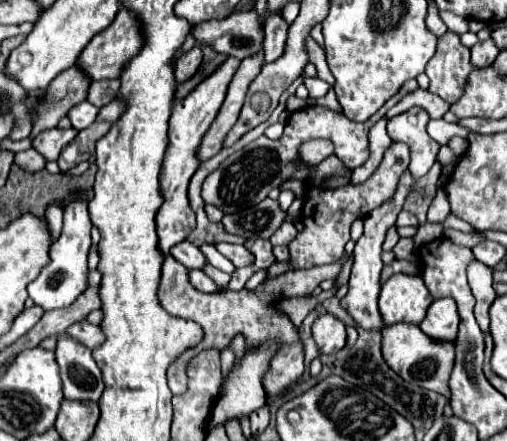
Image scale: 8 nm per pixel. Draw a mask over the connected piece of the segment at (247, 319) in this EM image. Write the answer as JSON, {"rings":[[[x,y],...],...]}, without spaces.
{"rings":[[[345,253],[337,263],[321,265],[313,269],[303,271],[287,271],[287,275],[279,275],[279,279],[267,279],[257,289],[241,289],[241,291],[217,291],[217,293],[201,293],[195,287],[191,287],[187,269],[175,261],[171,255],[167,255],[167,261],[163,263],[161,271],[161,285],[159,285],[159,301],[167,313],[183,319],[191,319],[199,323],[205,331],[205,339],[201,341],[199,351],[219,347],[225,349],[233,341],[235,335],[243,335],[247,347],[259,347],[259,343],[267,343],[267,339],[279,339],[279,351],[271,357],[271,367],[263,375],[263,387],[267,393],[267,399],[275,399],[283,391],[289,389],[289,385],[297,383],[299,377],[305,371],[305,353],[299,329],[293,325],[293,321],[279,311],[279,301],[287,297],[309,297],[311,291],[319,287],[319,283],[327,277],[335,277],[341,269],[341,263],[349,255]]]}

